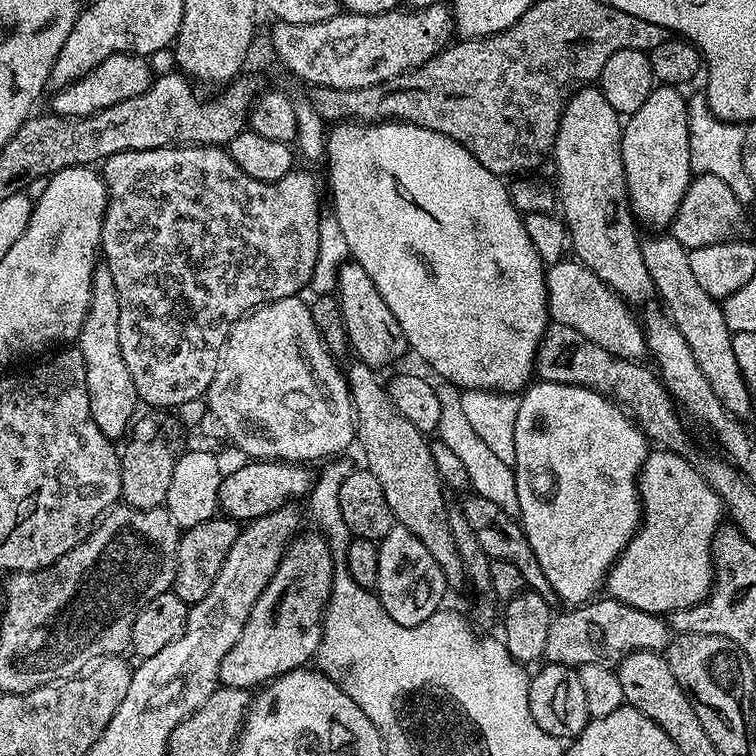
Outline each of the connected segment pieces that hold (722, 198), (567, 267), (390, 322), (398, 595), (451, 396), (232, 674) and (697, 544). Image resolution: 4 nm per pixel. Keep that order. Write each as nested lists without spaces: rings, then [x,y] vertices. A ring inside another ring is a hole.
[[[696,176],[688,185],[676,216],[672,219],[670,234],[689,250],[711,244],[725,244],[743,233],[740,231],[744,228],[744,208],[745,205],[734,194],[734,190],[730,190],[722,178]]]
[[[565,258],[547,265],[544,274],[548,291],[548,314],[555,323],[574,326],[578,334],[590,338],[602,350],[621,360],[639,361],[646,352],[646,333],[639,319],[632,317],[633,309],[612,288],[607,288],[585,264],[575,258]]]
[[[354,262],[344,263],[338,270],[336,292],[342,310],[342,322],[346,322],[348,346],[355,359],[375,370],[402,359],[404,352],[409,351],[408,340],[402,334],[402,326],[398,326],[398,318],[390,314],[390,306],[386,306],[382,294],[378,294],[378,286],[374,286],[370,274],[366,274],[366,270]]]
[[[389,534],[379,541],[378,547],[378,582],[375,591],[380,598],[380,605],[402,626],[418,626],[426,618],[430,618],[435,612],[441,611],[446,593],[444,575],[430,558],[430,550],[422,546],[418,538],[407,534]]]
[[[433,372],[429,373],[425,380],[436,393],[442,409],[441,417],[436,425],[437,437],[439,441],[449,446],[451,451],[463,463],[466,474],[468,474],[471,491],[477,496],[489,499],[499,509],[502,509],[507,516],[519,517],[515,471],[497,459],[491,449],[487,448],[482,439],[475,434],[469,421],[467,421],[467,417],[465,417],[465,413],[463,413],[461,398],[463,391],[456,384],[442,379],[442,377]]]
[[[300,534],[289,543],[276,567],[276,575],[266,590],[262,590],[258,602],[254,602],[254,610],[250,610],[250,618],[238,642],[234,642],[230,654],[222,658],[220,684],[223,687],[252,690],[275,676],[305,667],[315,657],[334,575],[330,546],[323,535],[315,535]]]
[[[652,450],[649,451],[645,458],[644,464],[641,466],[639,474],[639,489],[640,489],[640,510],[641,518],[640,525],[633,536],[630,538],[628,545],[620,554],[619,559],[609,569],[606,579],[607,595],[613,600],[634,606],[643,612],[654,612],[657,614],[667,614],[678,610],[679,608],[692,608],[696,604],[701,604],[703,600],[707,600],[708,593],[712,591],[712,539],[716,537],[718,529],[721,527],[720,512],[722,516],[722,505],[718,494],[714,494],[714,490],[704,481],[699,467],[695,463],[691,464],[688,460],[683,460],[685,457],[679,452],[671,450]]]

